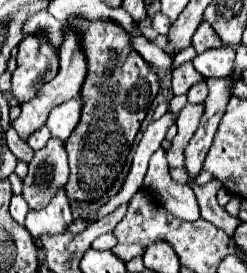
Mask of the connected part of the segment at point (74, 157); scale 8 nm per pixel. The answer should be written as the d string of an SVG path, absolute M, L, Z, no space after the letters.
M77 20L73 30L83 38L89 70L81 90L83 116L79 126L73 130L73 136L65 142L71 168L65 192L69 200L95 202L95 198L103 198L107 194L121 174L139 126L159 92L159 76L141 56L137 56L127 32L119 24L109 20Z

